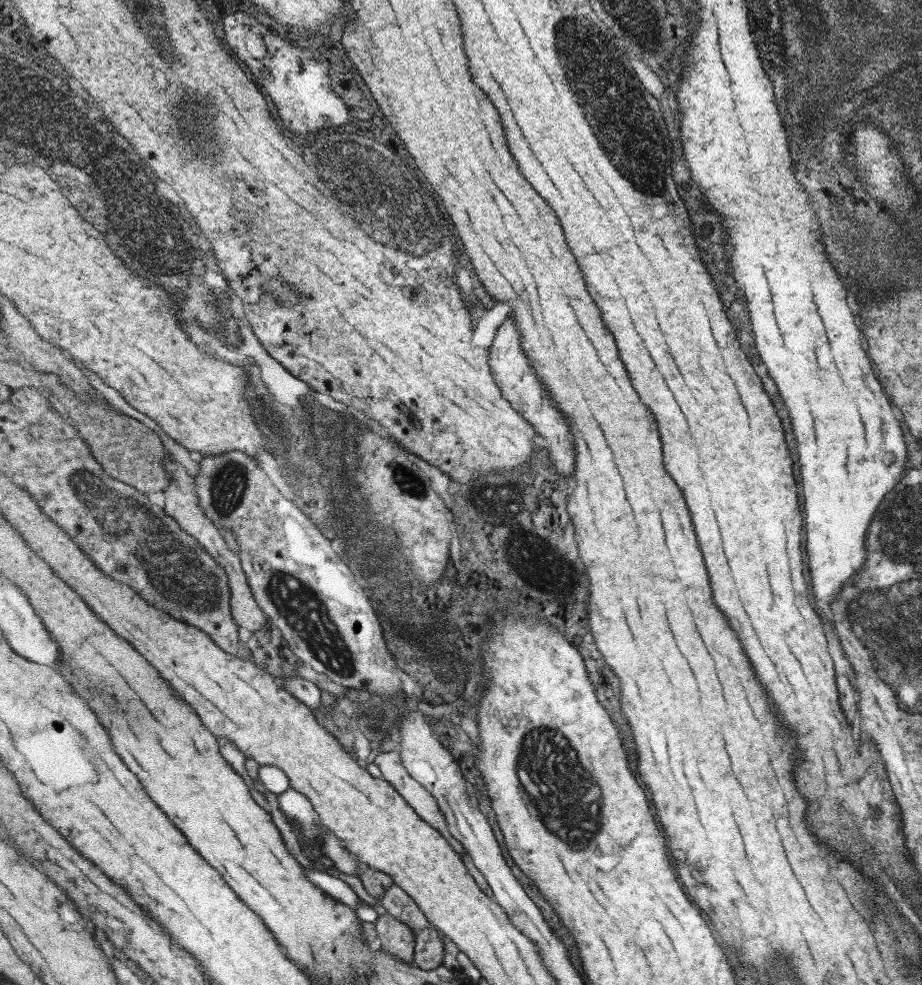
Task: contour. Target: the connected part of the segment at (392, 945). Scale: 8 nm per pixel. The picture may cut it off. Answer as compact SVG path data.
M385 911L385 914L377 917L375 926L378 943L383 951L409 964L415 964L416 937L407 924L399 922Z

